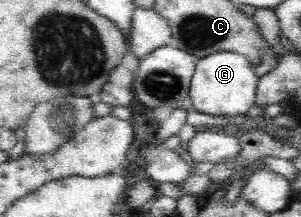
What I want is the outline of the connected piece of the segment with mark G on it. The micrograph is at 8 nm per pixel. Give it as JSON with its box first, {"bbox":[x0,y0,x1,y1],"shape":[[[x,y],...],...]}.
{"bbox":[189,52,257,116],"shape":[[[217,52],[205,58],[197,59],[197,66],[191,78],[189,97],[191,105],[200,113],[237,116],[246,114],[257,100],[257,76],[249,59],[234,52]]]}

